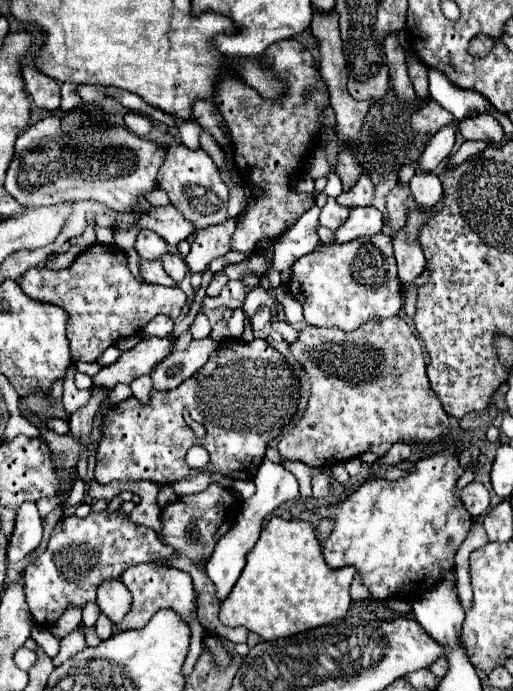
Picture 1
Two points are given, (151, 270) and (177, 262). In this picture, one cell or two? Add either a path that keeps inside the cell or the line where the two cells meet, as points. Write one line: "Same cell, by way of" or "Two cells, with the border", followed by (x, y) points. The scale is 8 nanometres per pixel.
Two cells, with the border (160, 259), (164, 271), (166, 271), (166, 273), (170, 275), (170, 277), (172, 277), (172, 279), (176, 281), (177, 284)

